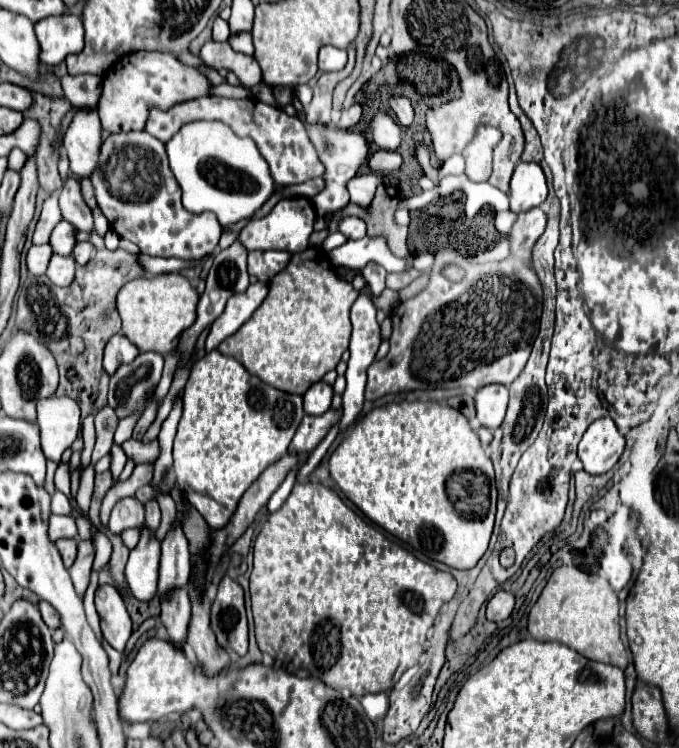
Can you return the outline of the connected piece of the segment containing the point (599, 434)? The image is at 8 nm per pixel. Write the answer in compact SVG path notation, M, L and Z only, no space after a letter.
M611 418L595 420L579 442L579 460L589 474L609 472L625 450L625 438Z

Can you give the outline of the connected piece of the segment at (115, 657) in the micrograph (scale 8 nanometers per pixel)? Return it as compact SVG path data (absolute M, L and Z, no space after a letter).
M103 642L103 646L105 646L105 652L109 654L109 668L111 668L113 676L117 676L117 672L119 672L119 664L121 664L123 656L121 656L117 650L113 650L107 642Z

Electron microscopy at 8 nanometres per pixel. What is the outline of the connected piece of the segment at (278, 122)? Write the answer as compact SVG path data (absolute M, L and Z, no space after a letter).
M197 98L183 104L177 104L169 112L161 112L157 108L151 110L147 120L147 132L159 138L161 142L167 142L183 124L193 120L219 120L229 124L239 136L249 136L255 144L259 144L261 156L267 158L267 164L271 168L271 176L275 184L279 186L293 186L303 184L311 178L317 178L325 172L325 166L321 166L321 160L317 158L315 146L309 142L309 134L299 118L287 116L283 110L269 106L261 100L227 100L227 98Z

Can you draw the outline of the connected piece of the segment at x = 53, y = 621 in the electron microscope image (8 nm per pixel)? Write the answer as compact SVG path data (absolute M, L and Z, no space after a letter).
M41 600L41 602L39 602L39 610L41 610L41 616L43 616L45 624L47 624L51 630L61 628L61 618L59 618L57 610L53 610L53 606L49 606L49 602Z

